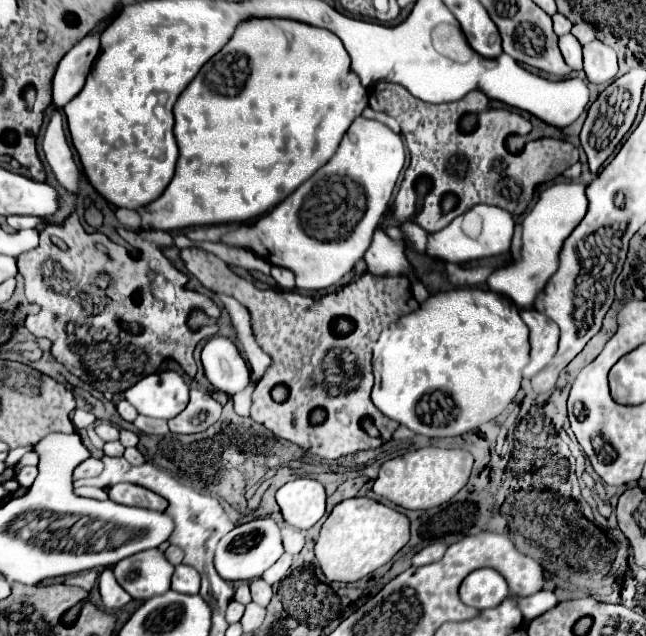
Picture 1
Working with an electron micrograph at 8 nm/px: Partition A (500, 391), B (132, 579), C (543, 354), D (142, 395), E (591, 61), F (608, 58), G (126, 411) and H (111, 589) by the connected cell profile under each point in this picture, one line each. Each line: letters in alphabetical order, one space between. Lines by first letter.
A
B
C
D
E F
G
H

